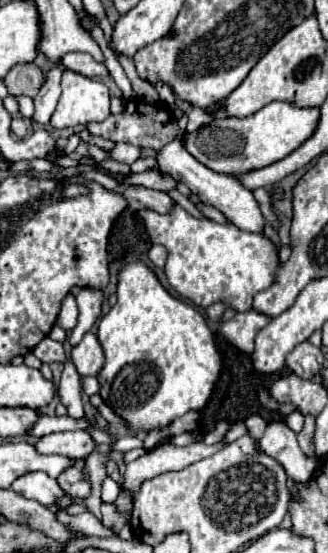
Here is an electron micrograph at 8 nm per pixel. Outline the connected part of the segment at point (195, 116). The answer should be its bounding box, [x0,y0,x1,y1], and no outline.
[187,108,215,132]

